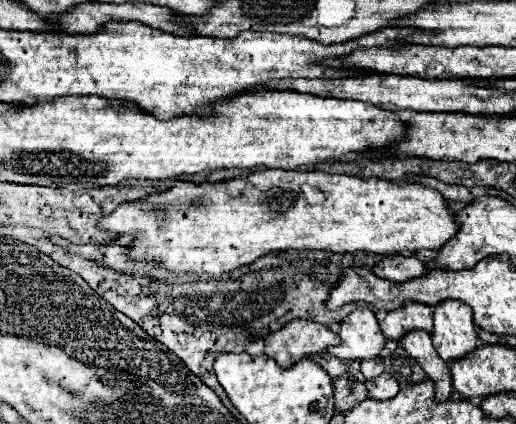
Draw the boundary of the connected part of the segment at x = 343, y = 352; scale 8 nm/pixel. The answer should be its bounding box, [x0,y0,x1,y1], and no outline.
[328,308,386,362]

